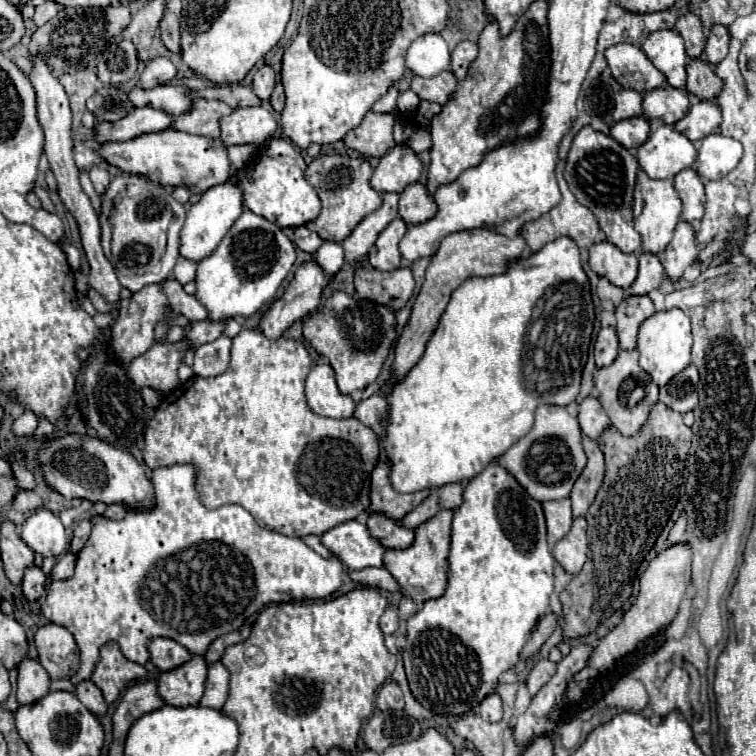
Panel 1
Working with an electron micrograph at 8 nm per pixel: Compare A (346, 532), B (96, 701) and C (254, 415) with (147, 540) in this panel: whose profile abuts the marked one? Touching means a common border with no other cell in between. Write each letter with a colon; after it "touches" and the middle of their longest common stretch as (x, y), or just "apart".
A: touches (341, 562)
B: touches (82, 680)
C: touches (226, 504)

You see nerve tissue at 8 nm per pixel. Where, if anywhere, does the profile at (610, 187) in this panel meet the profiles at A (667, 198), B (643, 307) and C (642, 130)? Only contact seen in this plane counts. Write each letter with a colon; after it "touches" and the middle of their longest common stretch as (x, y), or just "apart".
A: touches (632, 213)
B: apart
C: touches (619, 143)

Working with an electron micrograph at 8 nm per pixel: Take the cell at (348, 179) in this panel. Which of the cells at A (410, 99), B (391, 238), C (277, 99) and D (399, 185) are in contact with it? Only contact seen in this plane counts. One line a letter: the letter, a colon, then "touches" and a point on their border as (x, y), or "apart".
A: apart
B: apart
C: apart
D: touches (372, 186)

